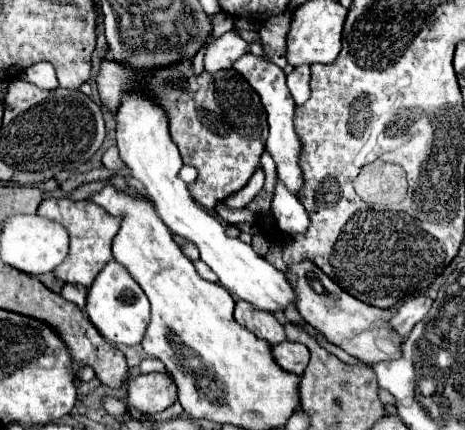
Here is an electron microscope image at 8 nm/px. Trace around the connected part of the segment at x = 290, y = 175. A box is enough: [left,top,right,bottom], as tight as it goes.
[232,53,302,193]

